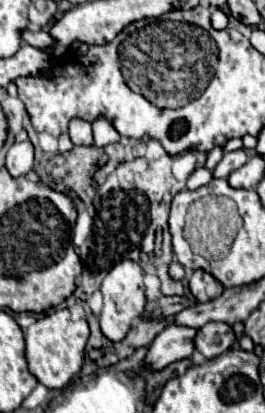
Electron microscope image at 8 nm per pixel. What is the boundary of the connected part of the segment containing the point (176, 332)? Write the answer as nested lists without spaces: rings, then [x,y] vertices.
[[[175,323],[167,325],[147,347],[143,367],[147,371],[161,371],[175,361],[187,359],[195,349],[193,337],[195,337],[195,329],[175,325]]]

